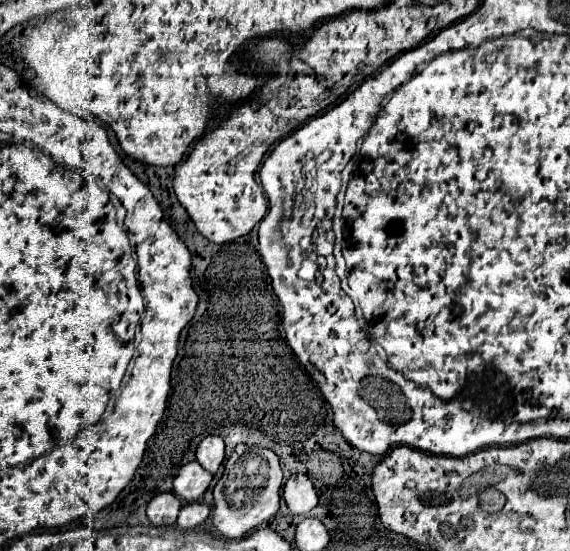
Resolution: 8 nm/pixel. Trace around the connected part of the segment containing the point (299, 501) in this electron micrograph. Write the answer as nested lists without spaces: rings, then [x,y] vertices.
[[[295,474],[283,486],[283,500],[293,514],[305,514],[317,506],[317,492],[305,474]]]

